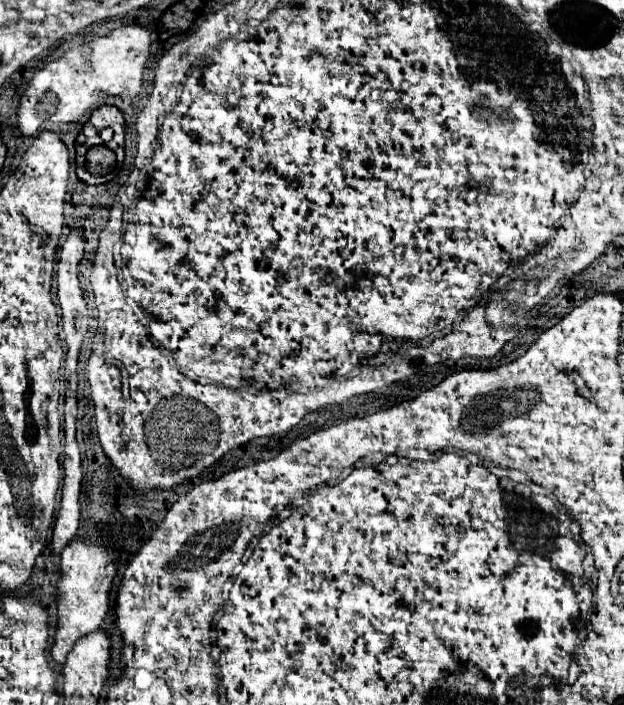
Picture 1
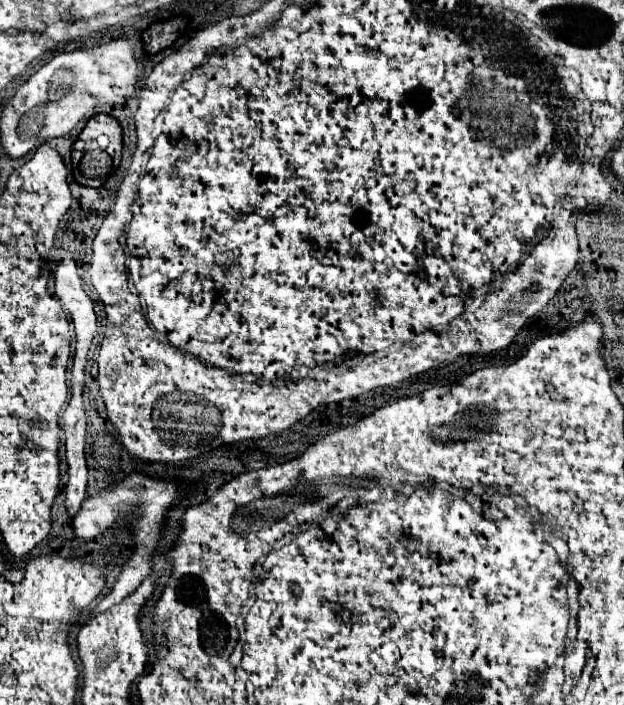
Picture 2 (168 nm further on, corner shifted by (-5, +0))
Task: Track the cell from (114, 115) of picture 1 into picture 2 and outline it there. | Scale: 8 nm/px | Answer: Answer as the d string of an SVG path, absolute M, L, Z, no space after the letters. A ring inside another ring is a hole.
M94 115L78 139L84 143L84 151L102 149L112 157L112 167L118 167L122 155L122 127L110 115Z

